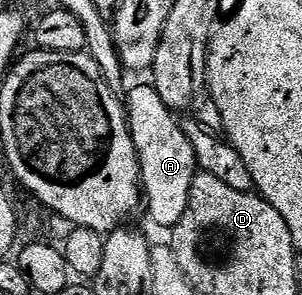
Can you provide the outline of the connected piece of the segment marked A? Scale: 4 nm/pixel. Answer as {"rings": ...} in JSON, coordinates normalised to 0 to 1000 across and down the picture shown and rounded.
{"rings":[[[513,288],[450,292],[417,329],[424,441],[464,536],[470,671],[517,766],[566,783],[603,746],[629,678],[629,637],[656,586],[649,519],[616,461],[599,403],[523,325]]]}

